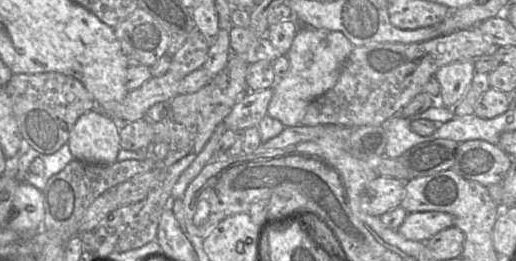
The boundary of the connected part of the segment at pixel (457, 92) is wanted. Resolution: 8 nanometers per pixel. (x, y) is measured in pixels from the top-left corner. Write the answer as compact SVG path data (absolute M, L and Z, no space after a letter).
M472 59L453 62L439 68L434 77L441 85L440 104L453 108L468 90L475 72Z

